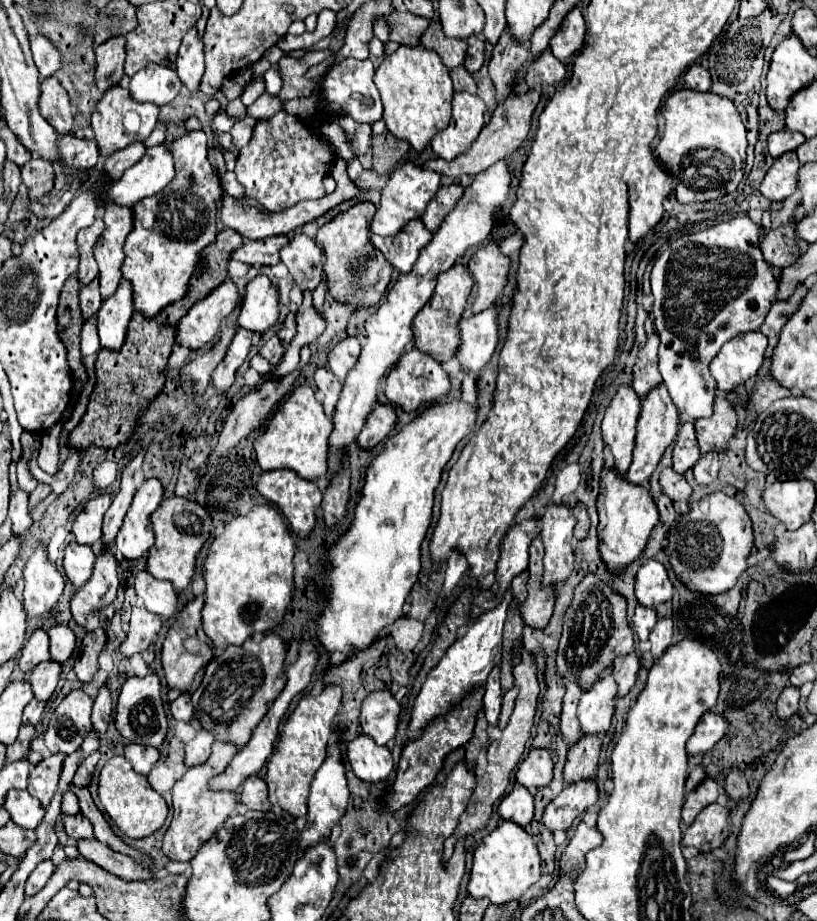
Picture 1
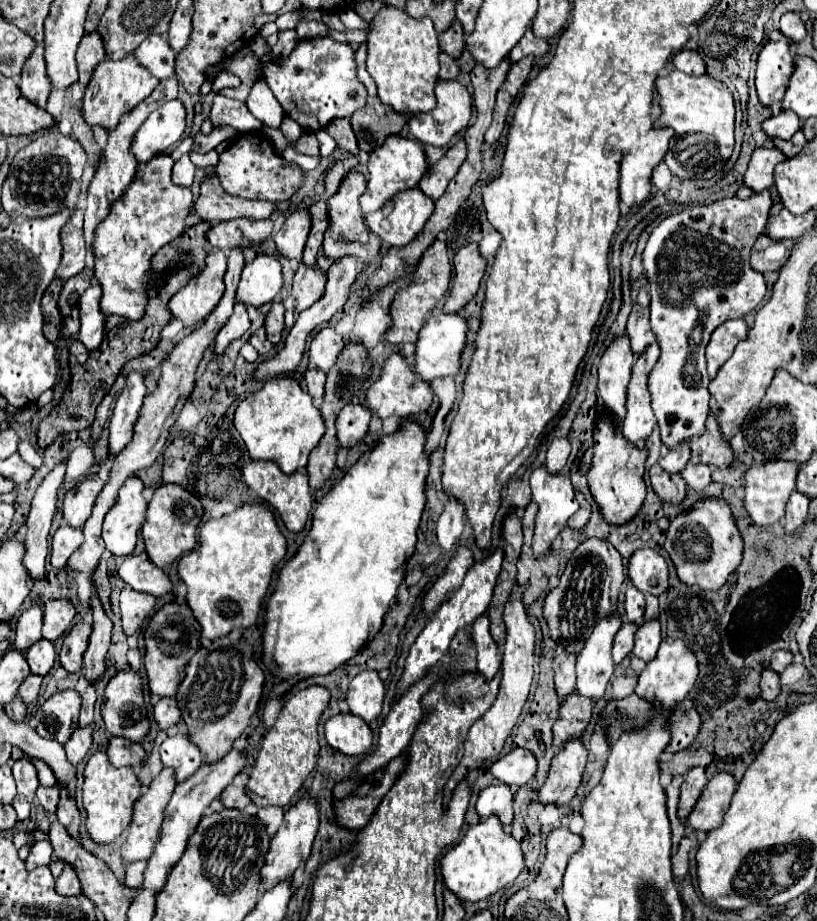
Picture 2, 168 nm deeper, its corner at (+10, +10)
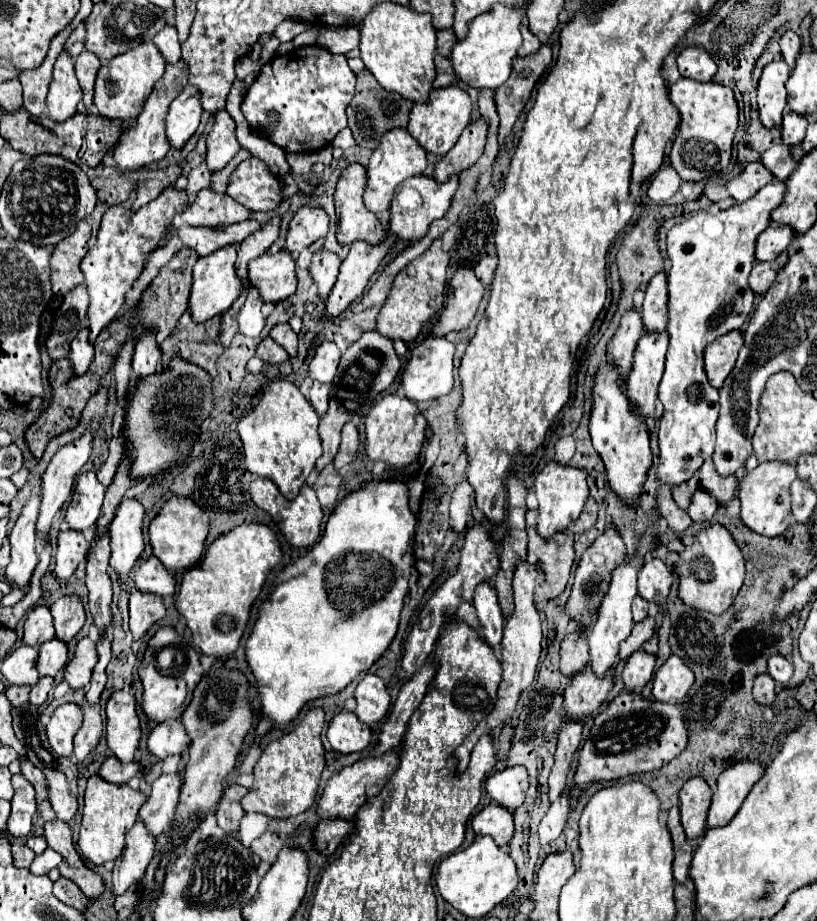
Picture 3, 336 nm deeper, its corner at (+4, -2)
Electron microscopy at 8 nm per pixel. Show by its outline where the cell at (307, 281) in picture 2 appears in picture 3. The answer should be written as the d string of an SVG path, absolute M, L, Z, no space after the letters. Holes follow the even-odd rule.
M320 250L312 256L310 274L312 274L314 282L318 284L318 296L320 298L326 298L330 294L332 286L336 284L338 268L340 268L340 258L334 252Z

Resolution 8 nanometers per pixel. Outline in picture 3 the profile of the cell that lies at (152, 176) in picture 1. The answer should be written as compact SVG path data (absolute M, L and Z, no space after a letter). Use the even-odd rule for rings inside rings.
M188 84L170 104L166 116L166 134L172 148L182 148L186 140L196 132L202 118L202 104L198 100L198 88Z

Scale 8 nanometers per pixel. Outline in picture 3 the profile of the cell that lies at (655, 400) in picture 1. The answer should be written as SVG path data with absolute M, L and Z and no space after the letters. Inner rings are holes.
M644 332L642 338L638 340L636 344L636 350L634 350L634 364L632 364L632 370L628 374L628 380L626 380L626 392L628 392L628 398L632 400L632 404L636 406L634 412L644 416L646 420L660 420L662 418L662 402L658 400L658 384L660 384L660 378L664 374L664 356L666 356L666 348L668 348L668 332Z

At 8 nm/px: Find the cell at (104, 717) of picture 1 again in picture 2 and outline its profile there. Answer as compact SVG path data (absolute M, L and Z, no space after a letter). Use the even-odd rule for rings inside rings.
M92 594L92 616L94 616L94 626L92 626L88 650L84 654L84 668L86 668L84 678L88 684L96 684L106 670L104 656L110 646L110 634L112 634L112 622L106 618L96 594Z

